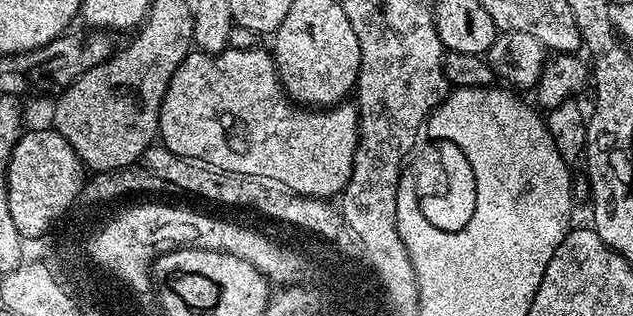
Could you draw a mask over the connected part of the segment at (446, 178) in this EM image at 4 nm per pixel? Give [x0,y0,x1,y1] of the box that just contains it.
[396,133,476,233]

